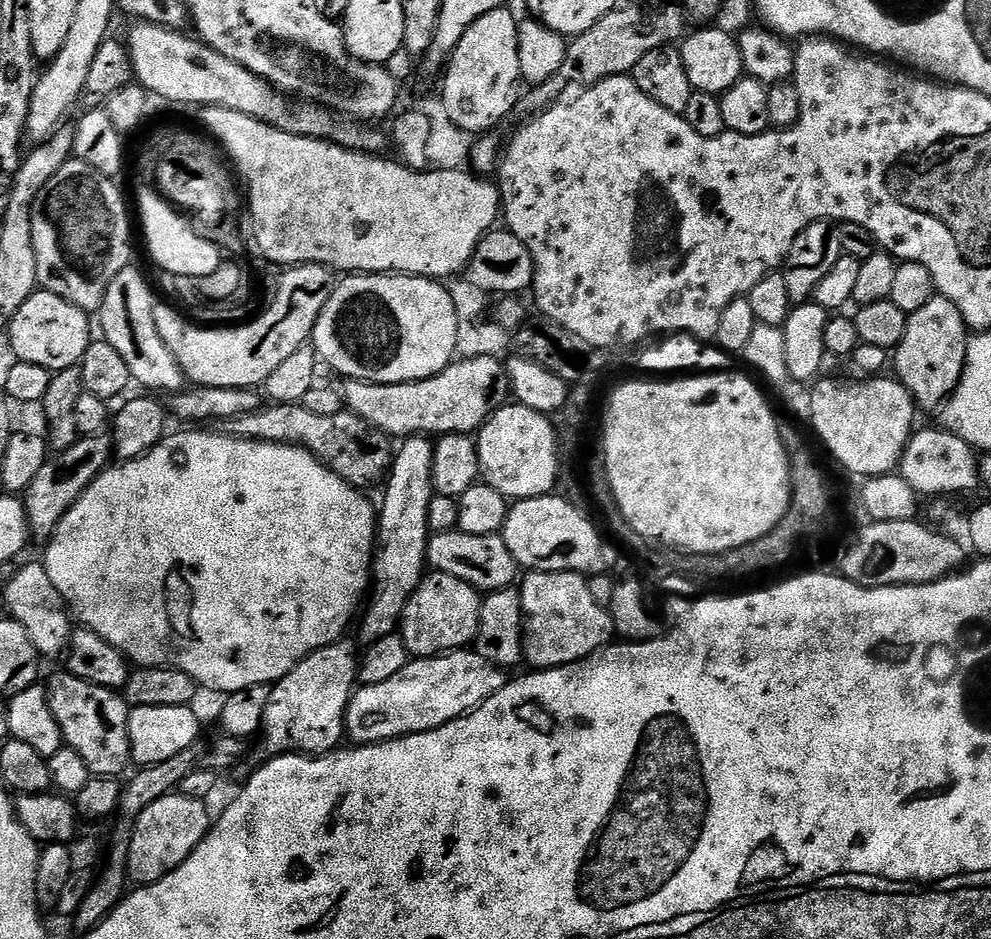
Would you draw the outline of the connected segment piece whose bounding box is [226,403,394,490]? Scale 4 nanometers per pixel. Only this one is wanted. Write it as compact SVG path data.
M269 403L257 412L227 421L226 432L242 440L265 440L271 444L294 444L297 448L306 448L347 484L361 490L368 490L371 484L379 485L392 467L394 444L388 433L347 410L338 414L310 414L303 403Z

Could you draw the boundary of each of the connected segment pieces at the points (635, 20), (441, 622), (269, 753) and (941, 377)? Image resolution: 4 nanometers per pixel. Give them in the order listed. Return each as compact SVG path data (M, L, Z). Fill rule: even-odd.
M679 3L676 4L668 4L652 13L643 12L636 4L628 4L625 8L624 5L618 6L613 12L607 12L602 19L594 22L594 26L590 26L590 30L568 40L566 58L556 77L546 84L529 87L528 93L525 91L519 97L519 111L539 113L559 97L556 95L563 90L564 84L591 86L607 76L629 75L632 68L638 66L638 61L650 54L650 50L679 41L686 32L686 12Z
M433 571L425 575L410 602L406 602L406 610L400 615L398 635L416 658L467 649L476 638L481 603L481 593L462 582L462 578Z
M345 642L328 644L311 652L294 670L271 685L270 702L262 718L258 739L254 744L257 761L272 760L275 756L300 754L307 750L323 754L341 747L345 739L344 714L358 684L358 656Z
M942 295L933 296L922 310L909 315L906 334L902 334L902 342L894 350L894 376L921 409L939 409L952 395L964 369L969 339L970 329L958 306Z

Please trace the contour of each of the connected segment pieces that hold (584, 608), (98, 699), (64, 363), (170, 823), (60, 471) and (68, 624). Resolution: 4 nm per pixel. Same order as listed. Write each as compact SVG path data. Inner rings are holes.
M529 571L525 576L518 591L524 611L524 660L532 663L533 669L573 664L613 643L612 616L591 596L581 573Z
M67 670L54 673L46 681L46 687L50 708L54 710L54 718L58 718L65 745L81 755L92 776L123 777L132 764L128 729L130 705L123 695L119 691L86 682Z
M37 290L33 292L26 302L22 302L22 310L14 314L14 318L8 324L6 335L8 335L8 344L12 347L13 357L22 362L30 362L34 366L42 366L47 372L53 374L66 370L67 368L77 367L86 354L86 350L92 344L94 339L94 324L90 321L89 313L83 312L74 302L66 302L66 298L58 298L58 294Z
M179 794L163 796L158 798L138 818L134 826L134 834L130 842L130 854L128 855L128 871L131 883L136 886L153 884L166 874L170 874L204 840L205 834L210 827L210 816L208 820L209 805L202 800L186 798Z
M107 431L95 432L93 436L80 436L69 448L59 449L49 455L47 462L38 470L34 482L30 482L28 491L23 493L24 509L28 515L28 530L41 542L52 539L58 522L78 502L78 498L94 482L97 474L109 467L113 459L114 449L111 435ZM109 459L109 460L108 460Z
M21 563L16 573L8 580L4 588L4 604L8 607L7 615L17 620L26 628L30 642L41 657L56 656L65 651L74 631L74 620L64 600L58 594L54 582L50 582L50 574L46 574L43 563Z

